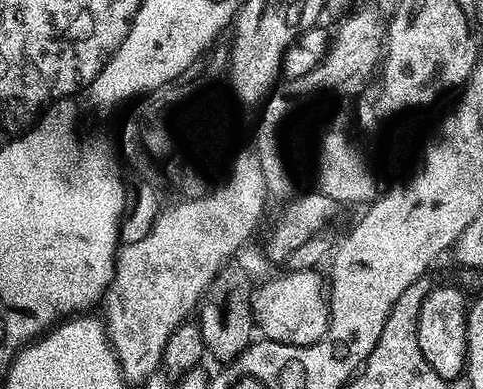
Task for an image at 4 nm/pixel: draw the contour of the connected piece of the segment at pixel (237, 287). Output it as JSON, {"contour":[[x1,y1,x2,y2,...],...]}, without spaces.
{"contour":[[226,265,211,281,205,290,205,297,199,304,199,326,203,333,206,352,210,356,228,361,237,358,255,339,255,324,253,321,253,296,255,283,249,280,249,275,241,267]]}

